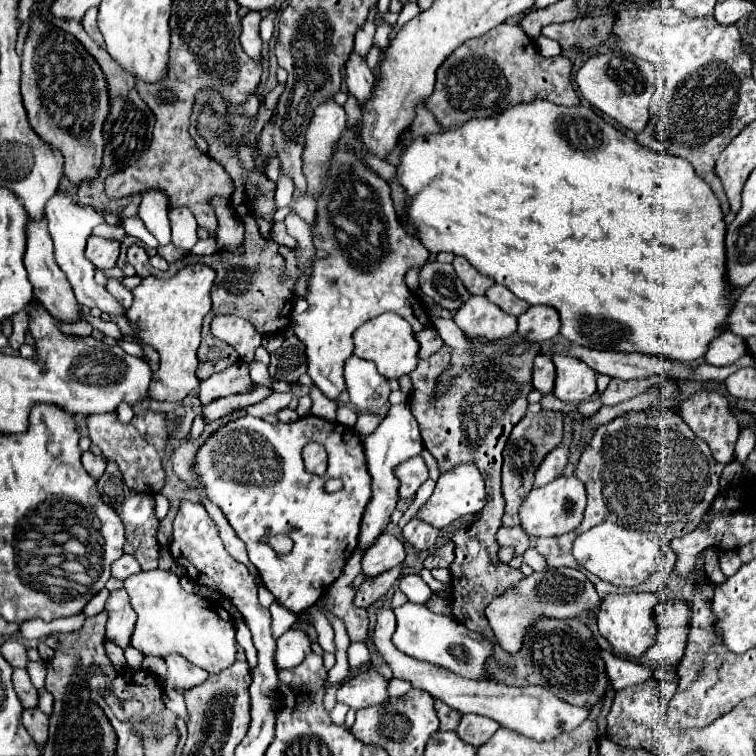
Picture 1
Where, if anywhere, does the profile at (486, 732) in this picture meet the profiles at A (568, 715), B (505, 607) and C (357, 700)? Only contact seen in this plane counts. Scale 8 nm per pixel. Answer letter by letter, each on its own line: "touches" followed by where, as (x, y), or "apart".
A: touches (484, 716)
B: apart
C: apart

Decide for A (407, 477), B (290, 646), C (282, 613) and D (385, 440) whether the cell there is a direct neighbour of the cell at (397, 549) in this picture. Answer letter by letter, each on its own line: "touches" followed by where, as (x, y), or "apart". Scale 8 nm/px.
A: apart
B: apart
C: apart
D: touches (374, 540)

